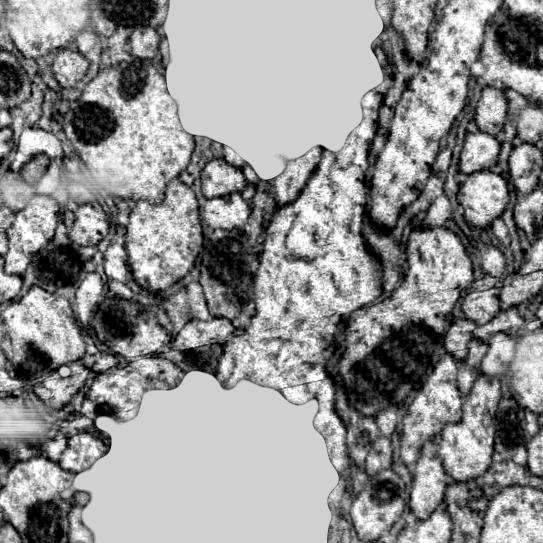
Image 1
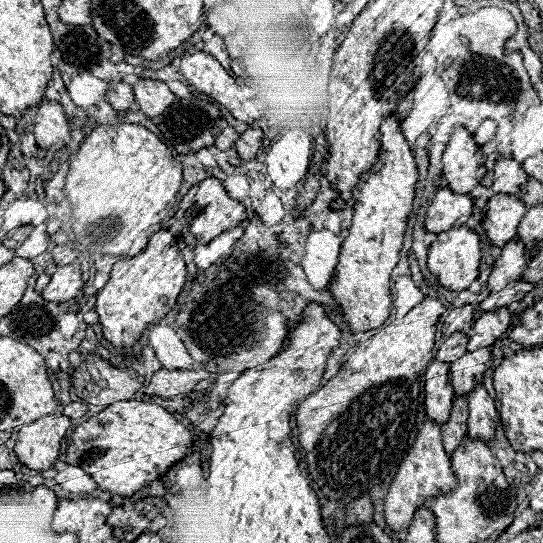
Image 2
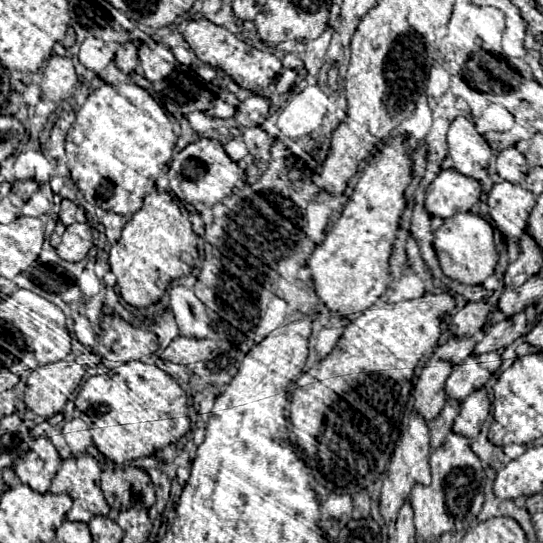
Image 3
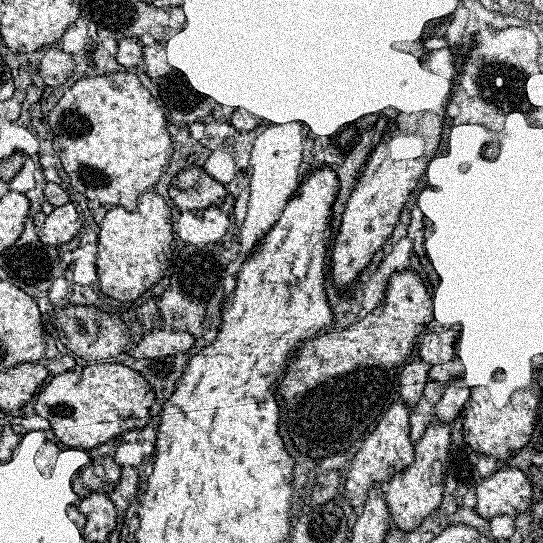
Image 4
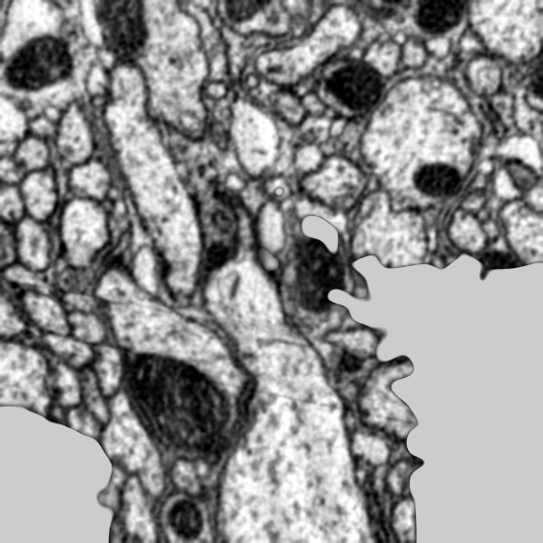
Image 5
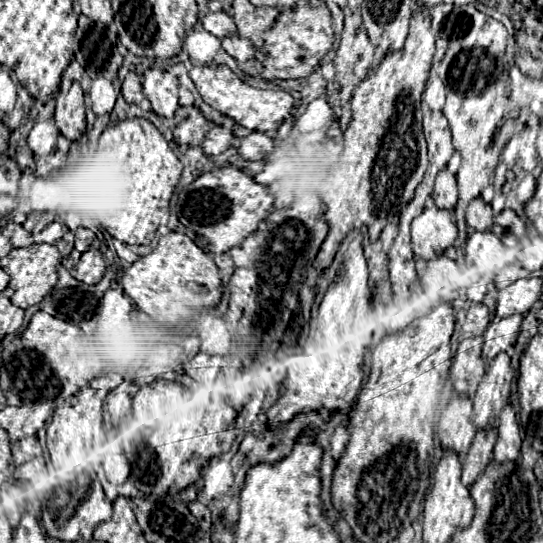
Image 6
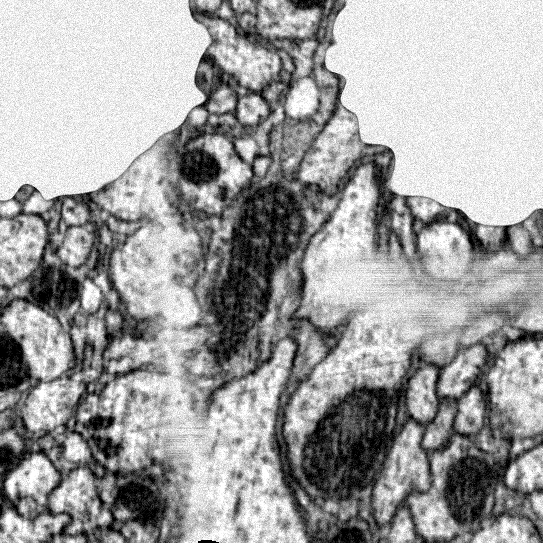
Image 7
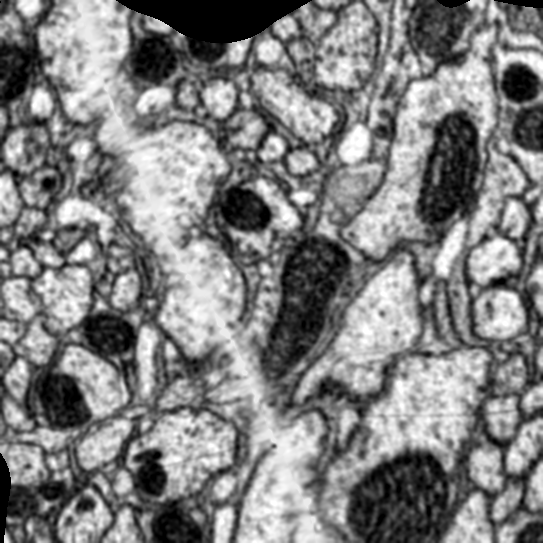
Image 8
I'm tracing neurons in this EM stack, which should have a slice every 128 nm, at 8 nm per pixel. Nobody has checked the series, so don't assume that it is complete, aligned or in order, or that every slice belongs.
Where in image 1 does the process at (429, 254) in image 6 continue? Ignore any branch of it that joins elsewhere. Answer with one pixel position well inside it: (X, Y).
(481, 150)

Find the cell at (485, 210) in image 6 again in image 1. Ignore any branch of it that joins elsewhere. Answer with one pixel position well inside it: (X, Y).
(533, 125)

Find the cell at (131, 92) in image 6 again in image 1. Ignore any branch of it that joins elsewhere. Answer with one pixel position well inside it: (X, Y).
(145, 41)

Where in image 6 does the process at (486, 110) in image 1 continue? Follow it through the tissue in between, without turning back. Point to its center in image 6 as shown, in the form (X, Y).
(445, 191)

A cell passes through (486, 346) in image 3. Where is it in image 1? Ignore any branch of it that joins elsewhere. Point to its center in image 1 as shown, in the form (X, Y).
(522, 288)

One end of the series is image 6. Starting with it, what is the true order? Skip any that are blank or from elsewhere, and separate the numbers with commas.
6, 8, 7, 3, 2, 5, 4, 1

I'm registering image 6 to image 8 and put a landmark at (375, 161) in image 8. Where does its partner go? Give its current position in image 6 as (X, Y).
(338, 128)

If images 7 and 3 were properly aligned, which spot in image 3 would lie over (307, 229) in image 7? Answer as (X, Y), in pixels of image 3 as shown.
(306, 239)

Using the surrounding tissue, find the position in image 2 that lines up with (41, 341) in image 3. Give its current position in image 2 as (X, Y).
(25, 396)

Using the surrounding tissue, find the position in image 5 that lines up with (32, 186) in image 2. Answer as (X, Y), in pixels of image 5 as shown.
(509, 127)

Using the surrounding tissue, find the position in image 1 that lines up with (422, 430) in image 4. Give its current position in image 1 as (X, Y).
(469, 396)

